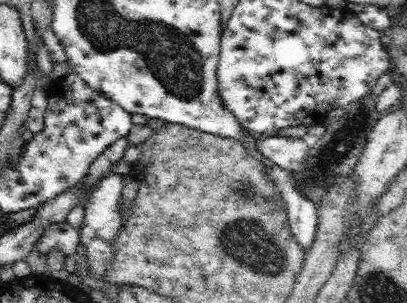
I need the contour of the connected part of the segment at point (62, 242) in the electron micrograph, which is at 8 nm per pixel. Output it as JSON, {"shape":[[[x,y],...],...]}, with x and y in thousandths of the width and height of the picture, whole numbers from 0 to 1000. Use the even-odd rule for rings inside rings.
{"shape":[[[160,726],[120,739],[93,785],[86,825],[111,845],[145,828],[167,851],[187,838],[197,809],[197,762]]]}

